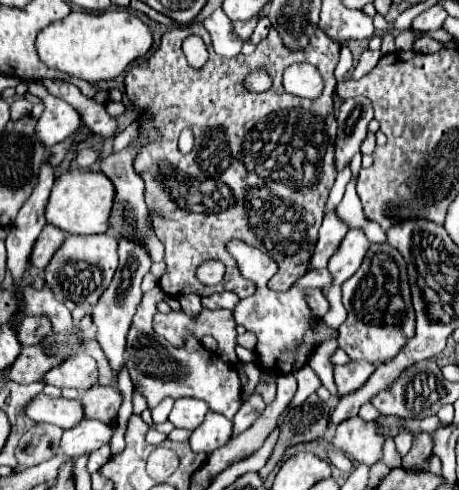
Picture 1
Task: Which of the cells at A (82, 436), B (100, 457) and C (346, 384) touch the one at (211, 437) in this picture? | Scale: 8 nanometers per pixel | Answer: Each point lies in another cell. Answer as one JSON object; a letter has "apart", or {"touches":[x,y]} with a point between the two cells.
{"A":"apart","B":"apart","C":"apart"}

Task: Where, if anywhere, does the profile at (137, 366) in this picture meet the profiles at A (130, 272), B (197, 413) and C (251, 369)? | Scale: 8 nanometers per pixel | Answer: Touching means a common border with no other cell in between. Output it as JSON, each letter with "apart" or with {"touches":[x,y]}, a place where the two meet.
{"A":{"touches":[129,327]},"B":{"touches":[197,399]},"C":{"touches":[241,394]}}

